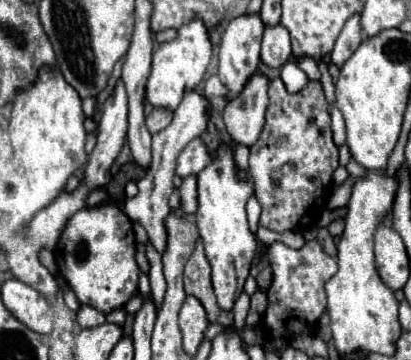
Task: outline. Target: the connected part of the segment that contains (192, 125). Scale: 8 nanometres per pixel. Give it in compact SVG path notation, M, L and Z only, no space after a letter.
M187 90L187 94L183 96L183 102L173 112L173 122L159 134L153 134L153 166L147 170L147 174L141 180L137 180L139 194L125 200L123 212L127 214L129 220L139 222L147 230L147 236L159 254L163 254L163 250L167 248L167 228L163 226L163 222L165 222L167 214L171 212L167 200L173 192L173 176L175 176L177 156L191 140L199 138L205 132L209 118L211 118L209 98L205 98L203 94L199 94L195 90Z

